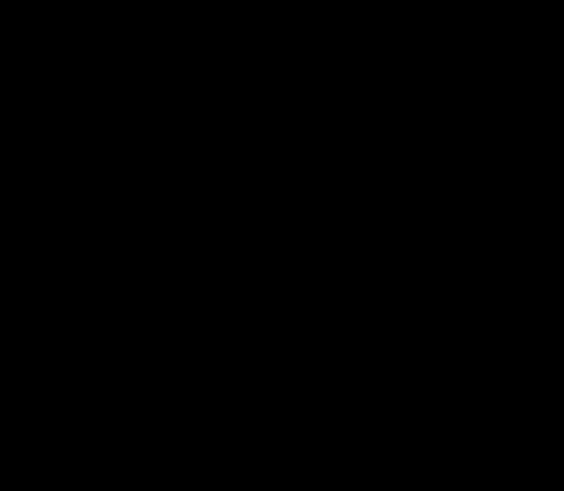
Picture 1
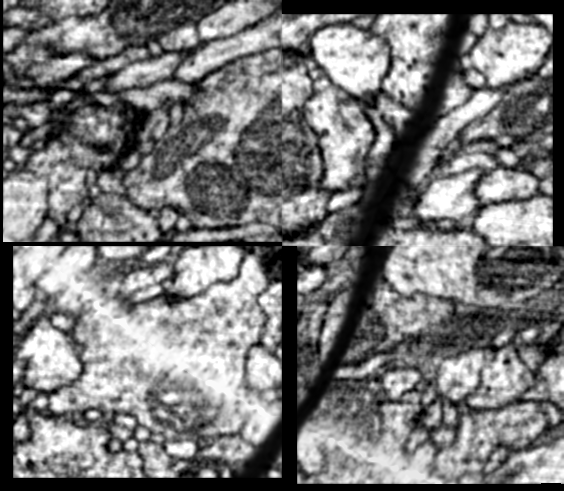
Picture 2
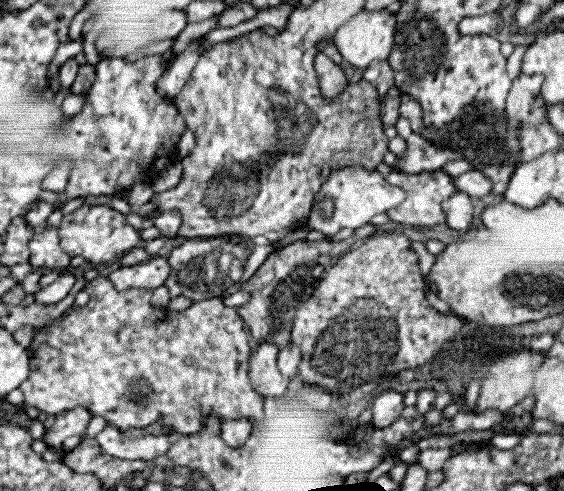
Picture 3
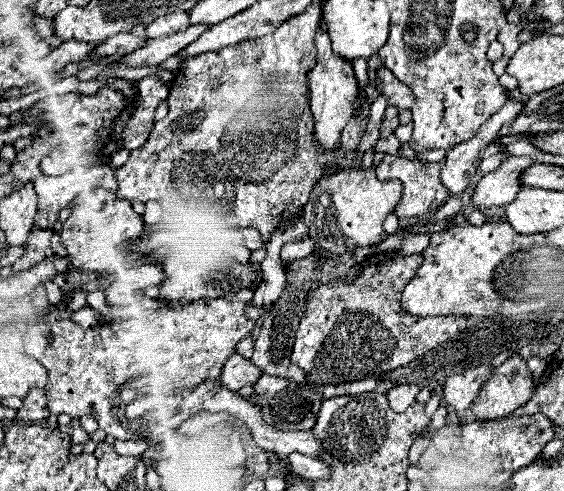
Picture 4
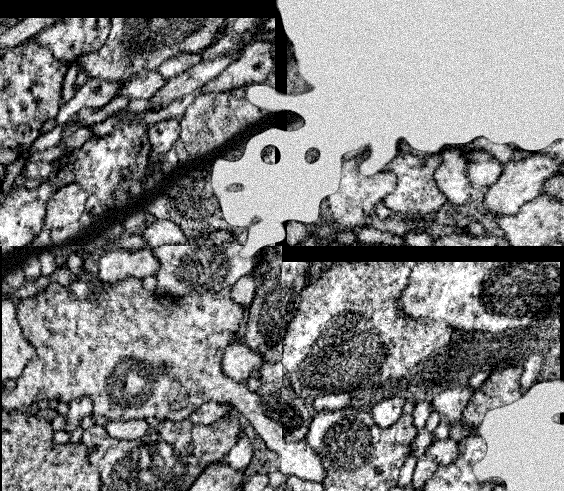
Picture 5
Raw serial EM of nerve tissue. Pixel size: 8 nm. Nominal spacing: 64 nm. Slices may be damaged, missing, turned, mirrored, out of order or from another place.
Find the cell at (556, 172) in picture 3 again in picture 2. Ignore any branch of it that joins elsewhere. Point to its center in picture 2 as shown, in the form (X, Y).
(453, 197)

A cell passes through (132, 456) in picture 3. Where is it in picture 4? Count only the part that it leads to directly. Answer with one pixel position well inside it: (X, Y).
(123, 448)

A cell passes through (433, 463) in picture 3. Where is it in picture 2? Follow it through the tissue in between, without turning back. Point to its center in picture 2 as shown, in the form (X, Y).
(425, 457)

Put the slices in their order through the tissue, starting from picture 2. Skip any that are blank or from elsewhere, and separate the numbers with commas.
2, 4, 5, 3

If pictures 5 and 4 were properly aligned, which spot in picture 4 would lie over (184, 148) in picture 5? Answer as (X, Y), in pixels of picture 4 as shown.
(176, 101)

